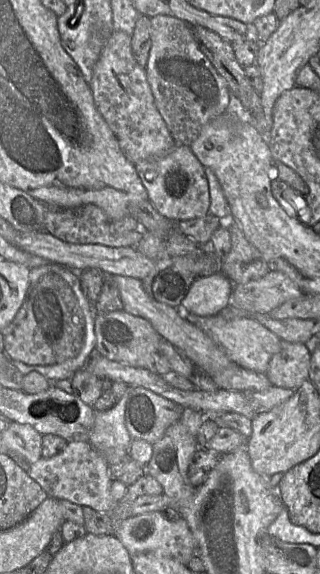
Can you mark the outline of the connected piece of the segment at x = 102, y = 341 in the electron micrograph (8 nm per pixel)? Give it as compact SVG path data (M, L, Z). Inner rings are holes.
M124 310L97 314L95 335L96 349L103 357L124 365L154 370L162 337L146 319L131 315Z

